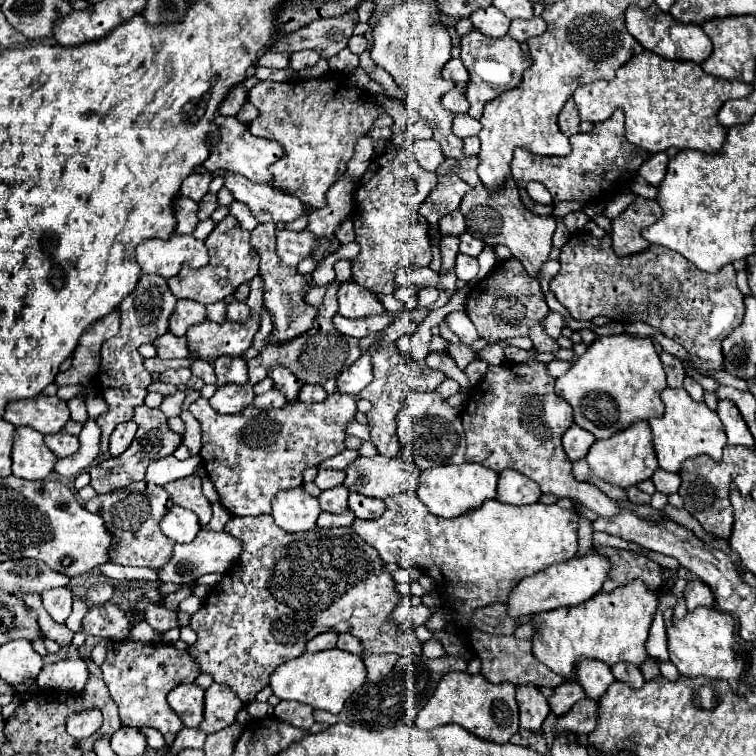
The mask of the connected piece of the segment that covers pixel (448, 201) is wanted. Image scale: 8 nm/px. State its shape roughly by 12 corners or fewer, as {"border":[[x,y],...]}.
{"border":[[454,161],[438,169],[438,183],[420,213],[436,225],[458,209],[472,187],[454,171]]}

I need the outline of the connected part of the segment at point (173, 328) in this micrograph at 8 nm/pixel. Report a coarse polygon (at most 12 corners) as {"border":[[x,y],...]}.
{"border":[[180,299],[170,333],[182,337],[206,319],[206,307]]}

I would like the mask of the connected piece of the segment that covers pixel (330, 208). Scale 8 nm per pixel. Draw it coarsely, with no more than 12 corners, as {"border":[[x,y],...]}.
{"border":[[338,179],[328,205],[308,215],[308,231],[334,235],[352,213],[354,183]]}

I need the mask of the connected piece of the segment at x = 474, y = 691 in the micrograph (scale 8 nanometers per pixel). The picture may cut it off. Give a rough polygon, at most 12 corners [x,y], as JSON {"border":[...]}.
{"border":[[450,671],[416,727],[458,723],[494,743],[518,731],[512,683]]}

